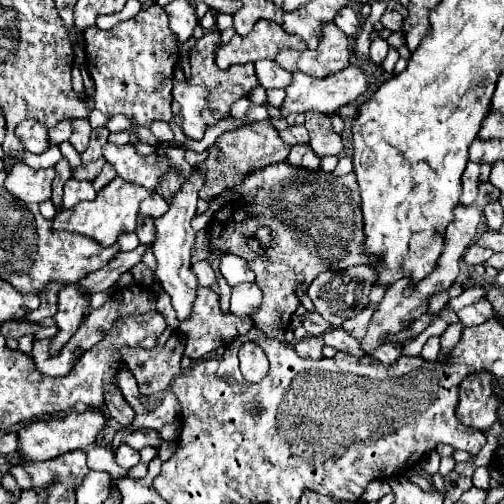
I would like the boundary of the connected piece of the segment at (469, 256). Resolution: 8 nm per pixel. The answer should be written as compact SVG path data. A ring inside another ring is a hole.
M473 244L473 246L469 246L469 250L467 250L467 254L465 254L463 260L465 260L465 264L475 266L475 264L485 264L491 256L493 256L491 248L483 248L479 244Z

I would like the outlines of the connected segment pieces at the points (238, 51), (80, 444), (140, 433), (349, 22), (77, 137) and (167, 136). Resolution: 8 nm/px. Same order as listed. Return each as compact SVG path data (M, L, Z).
M259 20L259 24L255 24L255 28L247 36L233 36L227 44L221 44L215 62L221 70L225 70L231 64L245 64L261 58L275 60L277 52L281 52L283 48L305 50L307 46L303 38L287 34L279 24Z
M87 408L83 414L67 414L63 418L49 418L49 420L33 420L25 424L25 430L19 432L19 448L21 454L29 460L51 460L59 454L71 450L87 450L97 438L97 434L105 428L107 416L95 408Z
M139 428L139 430L133 430L127 440L123 440L127 446L135 448L135 450L141 450L143 446L161 446L161 438L159 438L159 432L157 430L149 430L149 428Z
M349 6L341 8L339 14L335 14L335 20L333 20L333 22L335 22L343 32L347 32L347 36L351 36L351 38L359 36L359 32L361 32L361 20L359 20L359 16L357 16Z
M71 120L71 126L73 126L73 132L71 132L71 146L77 150L77 152L85 152L87 146L89 146L89 134L91 134L91 126L89 126L89 120Z
M155 122L155 124L151 124L151 132L155 134L155 138L157 138L159 142L169 142L169 140L173 140L173 132L171 132L171 128L169 128L167 124L163 124L163 122Z

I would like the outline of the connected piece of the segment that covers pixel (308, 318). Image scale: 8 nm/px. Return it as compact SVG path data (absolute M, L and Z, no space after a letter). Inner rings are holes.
M306 314L304 316L303 326L307 328L309 336L321 336L330 328L330 324L319 314Z

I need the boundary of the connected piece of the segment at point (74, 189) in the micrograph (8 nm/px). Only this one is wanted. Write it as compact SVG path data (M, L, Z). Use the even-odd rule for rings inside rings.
M69 180L67 184L65 184L65 196L63 196L63 208L71 208L71 206L75 206L77 202L81 202L81 198L79 198L79 180Z

